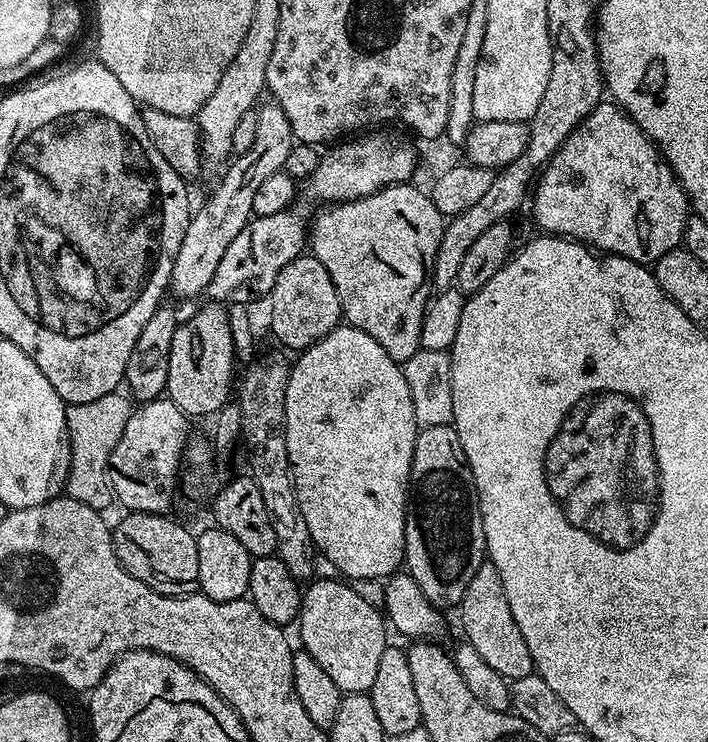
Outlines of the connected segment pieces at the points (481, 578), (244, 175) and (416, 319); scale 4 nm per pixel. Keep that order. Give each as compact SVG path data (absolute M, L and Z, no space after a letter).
M485 562L478 574L470 578L470 586L466 586L466 594L462 594L458 605L459 612L460 624L464 627L463 639L474 646L474 650L478 650L479 656L493 670L498 670L498 674L502 674L509 682L533 675L526 638L522 638L522 630L518 630L518 622L514 622L514 614L510 614L510 602L506 602L506 586L502 586L502 578L491 562Z
M275 102L267 103L261 103L255 109L258 130L254 130L254 143L250 150L236 156L223 169L224 177L212 197L197 212L195 209L191 213L182 246L178 246L178 254L174 258L170 281L171 295L188 300L199 292L207 293L208 284L214 278L214 270L218 270L218 262L222 262L222 254L226 254L226 246L230 246L230 242L234 242L234 238L238 238L238 234L242 234L242 230L247 228L253 219L252 207L258 186L270 175L283 169L294 143L292 127L286 114L282 114Z
M412 182L395 184L389 188L378 190L366 198L346 200L333 203L331 206L321 207L324 209L313 220L310 220L310 252L311 255L318 258L318 262L322 262L322 266L326 266L326 270L334 282L334 290L338 290L338 302L343 319L351 327L370 334L370 338L374 338L374 342L378 342L378 346L382 346L382 350L386 350L386 354L390 354L390 358L394 358L397 364L401 366L405 365L408 359L421 349L419 332L422 330L424 310L430 299L430 291L428 292L428 288L430 289L430 273L434 266L434 254L438 254L438 242L442 242L442 234L446 223L446 217L438 210L438 206L434 206L431 195L425 189L423 192L422 189L415 188L414 185L415 183Z

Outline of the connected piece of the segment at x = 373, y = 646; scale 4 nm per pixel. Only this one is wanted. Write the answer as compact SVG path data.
M340 578L313 579L307 587L300 598L298 617L303 651L308 652L326 674L330 674L334 686L338 686L341 693L371 693L374 678L378 675L378 662L390 644L390 632L381 609L366 602L355 593L351 583Z

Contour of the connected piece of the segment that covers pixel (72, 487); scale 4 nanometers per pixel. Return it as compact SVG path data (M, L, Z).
M120 392L103 395L91 402L67 405L68 441L71 442L71 464L65 484L65 495L102 512L115 501L115 492L108 480L109 458L134 410L131 399Z

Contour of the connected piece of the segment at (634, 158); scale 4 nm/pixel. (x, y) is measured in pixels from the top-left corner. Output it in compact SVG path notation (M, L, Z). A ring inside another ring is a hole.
M601 102L597 104L596 109L569 134L559 152L555 152L552 155L552 159L544 165L542 171L539 173L538 183L535 185L534 191L530 196L530 204L531 200L532 216L536 219L536 224L540 227L539 231L541 233L553 236L567 236L569 240L578 240L581 244L589 245L601 253L613 256L625 256L634 262L649 266L655 265L656 260L662 258L662 254L670 254L670 250L681 247L684 239L684 231L686 230L686 222L690 215L688 196L684 192L684 187L678 182L678 178L672 173L672 167L660 155L660 150L654 141L615 102Z

